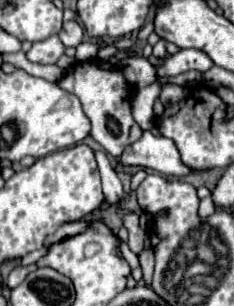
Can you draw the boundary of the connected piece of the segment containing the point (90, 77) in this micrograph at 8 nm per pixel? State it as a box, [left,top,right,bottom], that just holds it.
[58,61,142,157]

